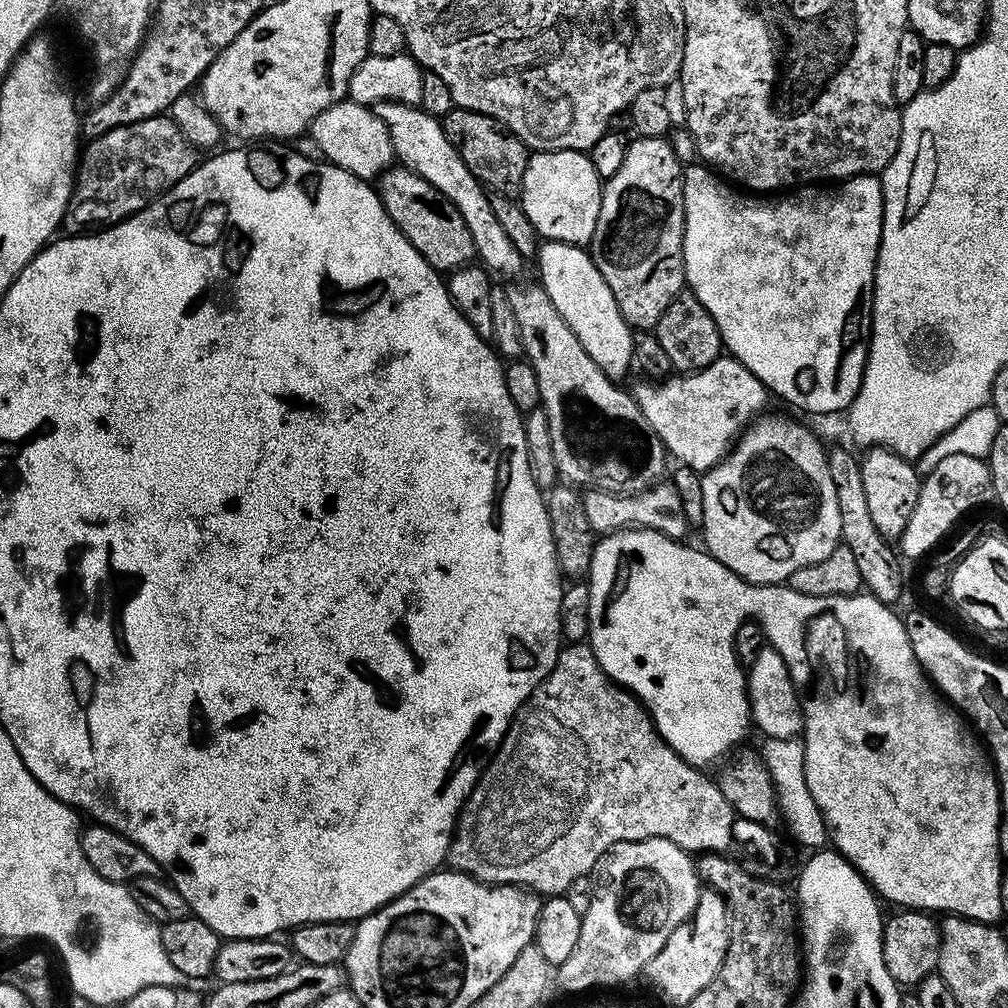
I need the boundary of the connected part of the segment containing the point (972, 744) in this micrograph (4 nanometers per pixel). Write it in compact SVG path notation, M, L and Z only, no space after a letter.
M621 528L618 532L610 532L597 539L586 577L590 594L590 630L587 643L605 674L620 687L628 689L647 708L649 716L660 731L660 737L682 759L697 766L708 766L704 764L712 763L715 765L723 761L743 741L740 739L747 734L748 728L750 729L748 682L745 669L736 656L735 635L744 621L756 621L764 631L765 641L771 648L778 650L778 654L782 654L790 670L790 678L796 683L796 690L800 694L800 705L804 711L802 740L806 745L810 794L823 810L824 821L835 851L845 856L860 871L881 901L889 900L890 903L896 904L892 906L899 906L904 910L955 914L968 920L995 925L996 919L1006 912L1002 906L1000 889L1000 782L996 779L996 770L989 753L978 739L977 733L966 726L961 713L935 687L930 686L929 681L922 675L920 663L914 658L914 650L910 650L910 638L906 638L903 619L899 615L896 617L889 605L883 604L871 594L811 596L788 587L787 583L752 584L734 574L734 570L730 570L722 562L718 562L718 558L714 558L711 552L700 548L691 548L688 542L671 540L666 538L666 534L649 528Z

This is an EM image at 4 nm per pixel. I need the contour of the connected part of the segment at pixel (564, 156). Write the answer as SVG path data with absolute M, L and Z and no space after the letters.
M554 150L553 152L532 152L528 157L526 172L522 174L522 186L518 197L518 208L532 228L545 241L557 240L563 244L577 246L591 245L594 238L594 226L598 226L598 210L600 209L600 193L602 178L594 170L588 152L574 150Z

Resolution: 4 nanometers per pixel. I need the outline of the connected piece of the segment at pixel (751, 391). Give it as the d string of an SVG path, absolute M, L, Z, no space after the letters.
M721 355L710 366L706 366L701 372L690 372L687 374L673 374L666 380L659 382L640 382L637 388L631 389L632 397L642 410L646 422L658 434L665 449L677 456L679 463L685 468L693 468L698 473L705 473L720 460L723 460L732 451L733 444L740 439L740 433L757 419L765 411L764 408L770 401L770 393L762 381L742 362L733 360L731 355Z

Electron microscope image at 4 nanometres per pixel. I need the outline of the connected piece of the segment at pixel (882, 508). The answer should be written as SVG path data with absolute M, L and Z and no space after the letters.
M869 447L865 456L859 457L862 470L862 490L866 490L866 503L874 526L878 526L878 534L889 542L899 541L900 535L910 522L910 514L914 514L914 506L918 502L921 473L911 460L899 456L888 448Z

